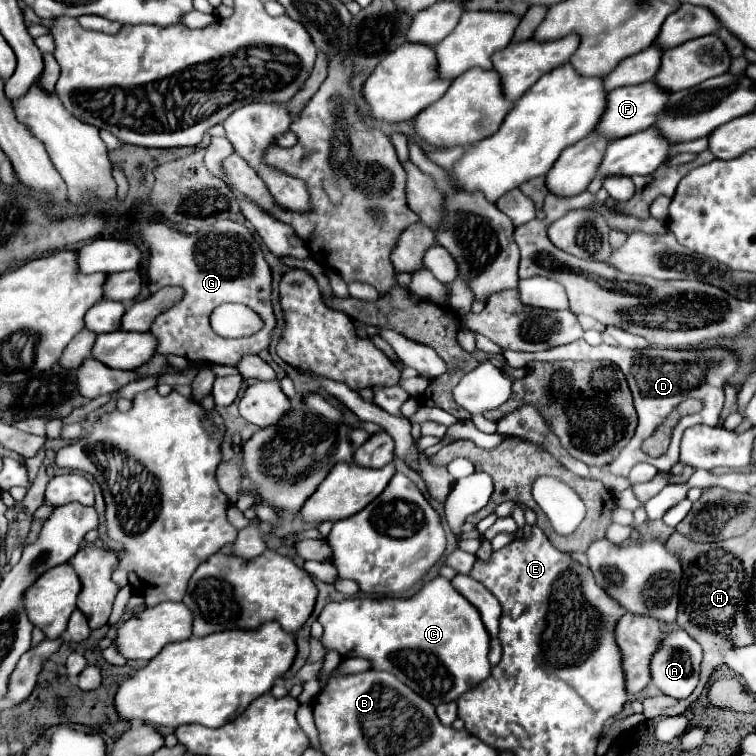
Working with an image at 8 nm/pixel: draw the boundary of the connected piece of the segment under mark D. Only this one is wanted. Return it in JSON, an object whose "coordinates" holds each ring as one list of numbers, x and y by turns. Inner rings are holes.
{"coordinates":[[575,340,567,346,555,346,551,350,543,350,543,352,509,352,503,350,501,352,505,358,505,364,509,368,521,368,523,364,531,362,531,360,541,360,541,362,555,362,555,360,611,360,615,362,625,378,629,380,629,388,633,392,633,400,635,400,635,410,639,414,639,426,635,430,635,436,631,440,629,446,625,446,621,450,621,454,609,464,609,470,615,476,629,476,631,466,639,464,639,462,649,462,653,464,659,472,669,472,673,468,673,464,679,462,679,442,683,432,689,426,695,424,709,424,709,426,717,426,719,422,719,414,723,408,723,400,725,400,725,392,723,392,723,384,729,380,729,375,737,372,741,363,739,357,734,351,721,346,713,346,713,348,693,348,693,350,665,350,665,348,643,348,643,350,627,350,621,346,609,346,609,344,599,344,599,346,589,346,585,340],[687,398,697,398,703,402,703,410,695,416,687,416,681,418,681,422,677,424,677,428,673,430,673,440,669,450,659,456,659,458,651,458,645,452,641,452,641,444,655,432,655,428,659,424,663,424,663,420]]}

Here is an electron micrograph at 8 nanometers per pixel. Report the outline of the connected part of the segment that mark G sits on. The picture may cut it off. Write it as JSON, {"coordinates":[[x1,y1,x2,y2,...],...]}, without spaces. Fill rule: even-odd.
{"coordinates":[[219,220,211,226,199,228,195,234,187,236,167,226,165,222,141,222,139,236,149,248,147,262,147,290,155,294,165,286,183,288,183,298,159,314,151,326,151,332,157,338,159,354,177,354,187,360,205,360,217,364,229,364,241,360,241,356,259,354,271,344,273,330,277,328,277,318,271,304,273,294,273,276,269,264,263,258,259,242,251,232,233,220],[225,302,241,302,255,310,265,326,261,332,249,338,227,340,217,336,211,330,209,316,215,306]]}

